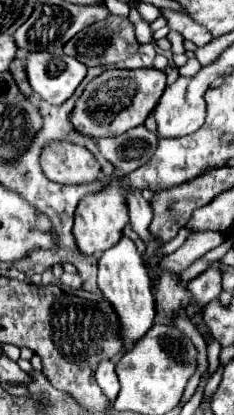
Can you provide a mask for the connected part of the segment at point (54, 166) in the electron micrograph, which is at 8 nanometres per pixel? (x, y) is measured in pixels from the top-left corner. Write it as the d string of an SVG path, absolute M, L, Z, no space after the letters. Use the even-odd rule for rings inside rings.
M68 140L50 142L40 154L40 166L52 182L88 184L100 176L100 166L90 150Z

